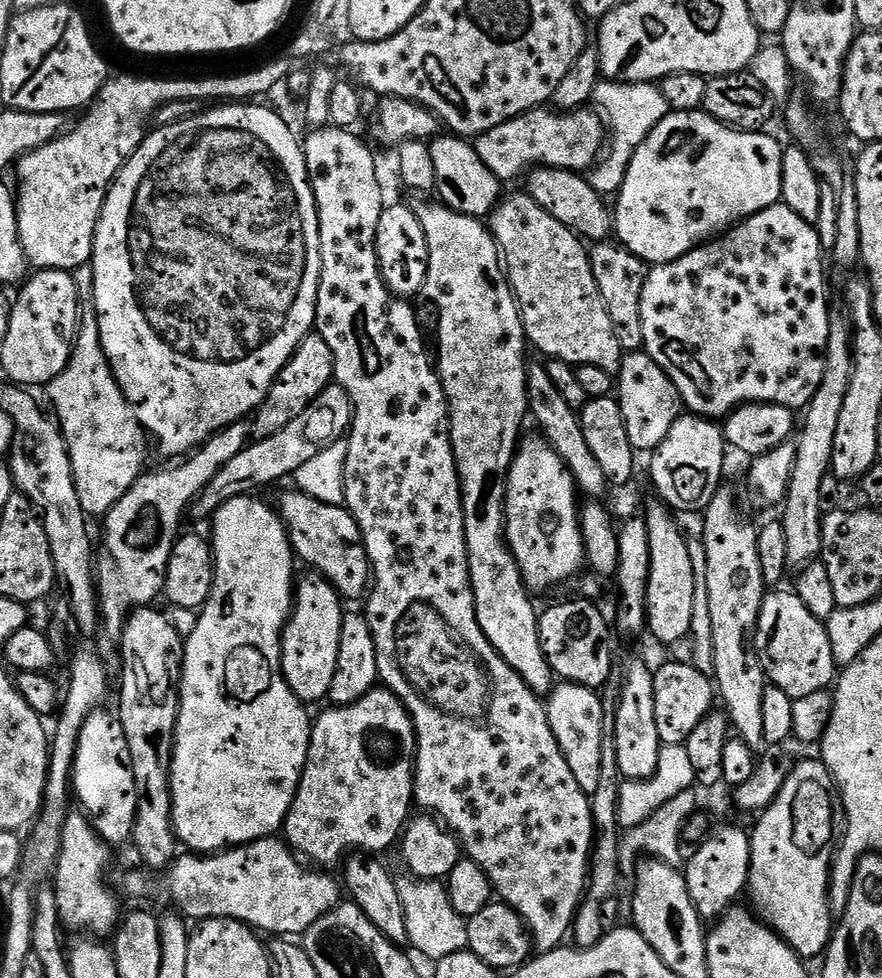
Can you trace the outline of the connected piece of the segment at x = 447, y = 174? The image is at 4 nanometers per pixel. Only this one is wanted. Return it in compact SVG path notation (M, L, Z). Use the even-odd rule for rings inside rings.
M441 134L428 144L430 158L434 158L436 192L439 203L458 214L484 218L502 199L502 182L478 158L475 147L467 139L455 134Z

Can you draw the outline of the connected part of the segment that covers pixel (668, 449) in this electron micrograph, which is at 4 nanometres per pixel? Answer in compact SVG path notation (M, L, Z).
M695 414L680 415L674 422L674 426L670 426L670 434L666 434L666 438L651 457L653 458L652 484L657 492L655 495L676 512L703 513L704 509L710 506L714 494L722 487L720 479L724 476L724 452L726 453L726 441L719 423Z

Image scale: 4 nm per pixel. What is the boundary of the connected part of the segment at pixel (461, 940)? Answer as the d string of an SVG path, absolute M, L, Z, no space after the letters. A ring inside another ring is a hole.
M411 874L397 875L395 882L405 914L408 943L416 947L429 962L446 958L446 954L463 952L468 948L468 925L465 917L454 910L447 887L438 880L418 880Z

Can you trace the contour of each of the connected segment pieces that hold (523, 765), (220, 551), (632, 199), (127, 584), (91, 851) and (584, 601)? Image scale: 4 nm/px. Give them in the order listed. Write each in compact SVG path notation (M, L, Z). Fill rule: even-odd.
M325 126L317 127L309 132L308 137L303 137L302 147L308 181L316 199L318 226L320 227L320 285L318 286L314 332L315 335L324 339L326 346L330 346L335 383L339 384L342 390L346 390L352 403L352 426L346 437L348 453L344 475L346 494L343 507L347 508L354 522L358 522L358 530L362 530L370 576L374 581L366 596L366 601L368 600L366 615L370 622L370 630L374 634L374 646L378 650L380 680L383 687L389 688L404 703L404 707L412 715L412 724L416 728L416 762L412 794L415 803L419 807L421 804L424 807L421 809L425 813L439 817L444 827L459 840L463 855L473 860L478 866L482 866L482 870L490 878L495 895L503 903L509 904L524 919L535 951L537 953L552 952L565 943L586 889L593 842L592 802L589 793L584 792L582 786L578 786L578 778L574 778L570 766L566 766L566 758L558 746L558 738L554 738L554 730L550 730L545 701L532 692L530 686L526 686L524 679L500 657L498 650L494 650L494 646L486 638L486 634L482 634L482 626L478 626L472 583L468 577L468 551L464 533L460 479L452 449L452 435L448 425L448 399L444 393L444 383L440 380L439 371L434 367L433 357L431 360L424 353L424 336L420 333L420 324L416 321L415 310L408 305L411 303L405 297L391 292L387 282L380 276L376 235L386 201L384 201L384 192L380 189L380 176L376 173L376 156L355 136L357 134L355 131L347 128Z
M255 495L239 496L226 502L211 517L212 559L216 561L216 577L210 590L210 598L204 607L199 609L194 626L194 634L186 637L184 642L184 668L180 671L180 713L176 719L176 745L172 751L172 829L176 832L177 841L184 844L192 854L215 854L226 848L237 848L239 844L249 844L255 840L266 840L275 837L283 829L284 820L292 808L304 767L308 761L308 747L312 741L313 721L308 720L305 701L300 700L290 690L280 669L280 639L284 637L284 627L292 614L294 603L294 579L292 580L292 560L294 553L288 541L288 532L284 528L279 511L260 500Z
M703 110L699 112L669 111L668 116L662 118L662 122L658 122L658 126L654 126L654 130L650 130L646 142L642 142L642 146L638 146L638 150L626 170L626 178L623 184L621 184L618 193L620 201L614 204L615 239L619 243L626 245L635 256L642 258L645 264L649 266L665 264L671 260L682 258L691 248L698 248L701 244L727 232L729 228L739 224L741 220L747 220L748 217L758 214L770 206L781 203L782 154L784 153L785 145L783 143L779 144L774 137L767 136L766 133L767 131L764 130L731 128L729 124L718 122L713 116L708 115Z
M241 422L231 424L223 428L215 436L210 437L206 443L201 444L180 464L177 468L164 468L161 472L145 471L126 490L126 494L120 501L109 510L107 516L103 517L104 524L104 545L98 548L98 591L100 593L100 623L102 632L112 639L112 642L119 641L120 635L124 632L124 623L129 616L138 608L151 605L156 599L161 599L164 583L166 582L166 570L170 562L170 554L175 546L178 537L181 535L180 523L184 520L184 511L189 511L190 505L195 501L209 482L250 443L250 428L247 423Z
M69 811L66 822L62 826L60 853L54 869L54 891L56 909L60 915L60 923L65 929L73 928L76 934L87 934L92 938L108 938L115 933L117 924L122 919L122 908L116 905L116 896L108 889L108 867L112 864L113 849L92 829L92 822L83 811Z
M575 598L556 604L539 613L540 641L546 662L561 681L600 690L614 674L612 668L612 636L610 620L595 608L588 598Z

